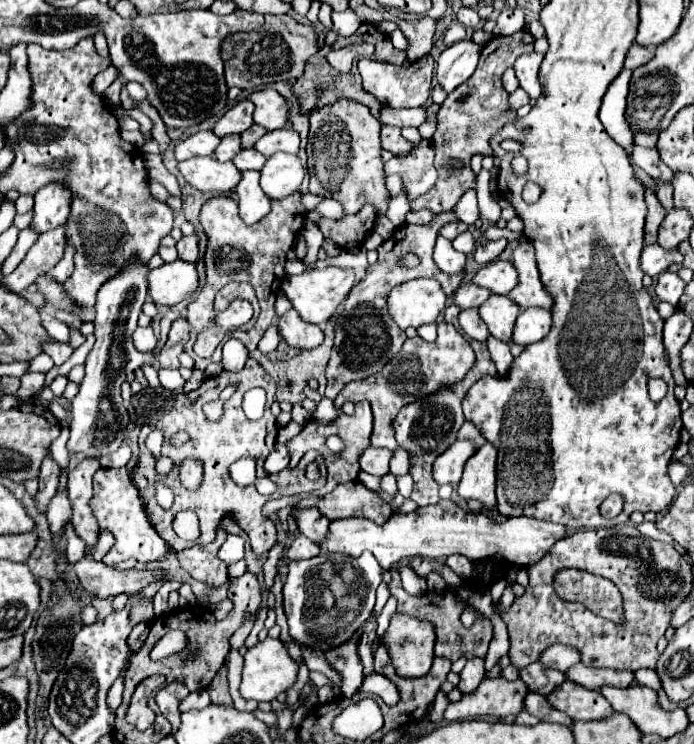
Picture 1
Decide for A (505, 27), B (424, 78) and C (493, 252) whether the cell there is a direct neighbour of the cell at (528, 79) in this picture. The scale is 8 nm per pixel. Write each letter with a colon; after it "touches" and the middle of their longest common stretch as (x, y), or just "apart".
A: apart
B: apart
C: apart

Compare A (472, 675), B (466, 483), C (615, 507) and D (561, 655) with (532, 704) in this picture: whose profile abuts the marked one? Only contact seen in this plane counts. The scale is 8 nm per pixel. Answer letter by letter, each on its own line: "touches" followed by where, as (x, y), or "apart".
A: apart
B: apart
C: apart
D: apart

